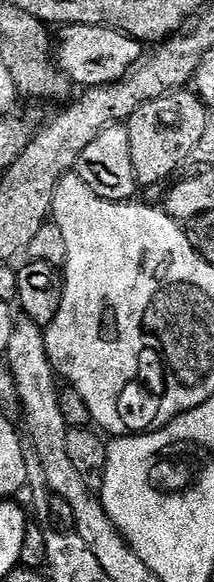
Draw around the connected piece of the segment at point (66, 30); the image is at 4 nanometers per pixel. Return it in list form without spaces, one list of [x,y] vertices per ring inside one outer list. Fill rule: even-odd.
[[[71,24],[60,29],[61,41],[57,44],[55,63],[74,85],[81,84],[82,89],[103,87],[105,84],[115,83],[128,73],[135,62],[143,55],[142,45],[126,34],[114,28],[104,28],[98,24]]]

